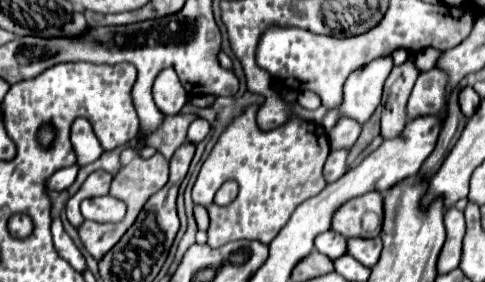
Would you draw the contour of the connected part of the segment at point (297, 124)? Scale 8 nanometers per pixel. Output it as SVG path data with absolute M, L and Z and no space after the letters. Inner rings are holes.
M252 106L226 126L210 156L204 160L192 188L192 200L196 204L204 204L210 212L210 248L220 248L234 240L258 240L262 244L270 244L276 238L276 232L280 232L280 228L290 220L296 206L316 196L326 186L322 166L328 158L330 146L324 128L320 128L320 132L322 148L316 124L302 120L296 114L292 114L282 126L262 132L256 126ZM226 180L238 182L238 196L228 206L216 206L212 198Z

